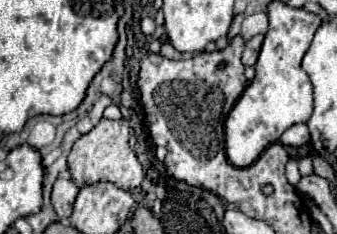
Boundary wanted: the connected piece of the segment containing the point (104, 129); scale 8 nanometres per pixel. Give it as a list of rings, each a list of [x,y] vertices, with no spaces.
[[[100,119],[100,123],[86,135],[82,135],[74,145],[68,155],[68,169],[72,175],[72,181],[78,187],[88,187],[98,181],[110,181],[118,185],[120,189],[134,189],[142,183],[144,171],[142,165],[138,163],[134,151],[128,145],[130,137],[130,127],[124,119],[120,121],[110,121],[110,119]]]

